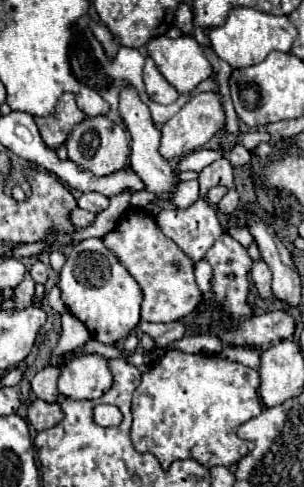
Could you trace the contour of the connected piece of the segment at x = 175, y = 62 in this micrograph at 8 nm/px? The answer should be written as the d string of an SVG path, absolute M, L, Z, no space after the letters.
M158 36L152 38L146 44L148 56L156 62L156 68L160 74L182 94L182 92L192 92L202 80L212 76L212 66L204 54L204 48L192 38L192 36L180 36L180 38L168 38L168 36Z

